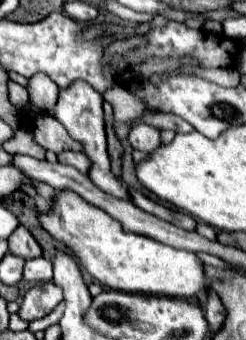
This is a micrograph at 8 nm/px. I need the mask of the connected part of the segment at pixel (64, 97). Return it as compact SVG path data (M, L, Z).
M74 81L70 87L60 89L58 101L54 105L54 117L66 127L66 131L70 133L72 139L76 139L76 141L80 141L84 145L84 153L92 159L94 167L92 167L92 173L88 173L88 177L102 191L106 191L106 193L110 193L114 197L126 199L128 197L126 185L118 177L114 177L110 173L110 159L108 159L108 153L106 153L106 131L104 131L104 109L102 109L102 103L104 103L102 93L98 93L92 85L88 85L84 81Z

